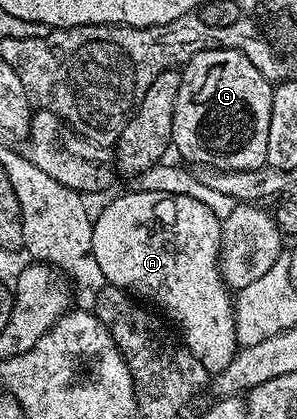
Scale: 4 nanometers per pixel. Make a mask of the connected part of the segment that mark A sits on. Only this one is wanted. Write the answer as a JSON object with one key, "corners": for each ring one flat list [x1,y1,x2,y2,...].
{"corners":[[135,192,114,198,100,214,95,214,92,222,93,255,102,267,109,286,123,289,125,293,137,298,145,297,140,298,145,302,153,301,148,303,155,306,169,322,176,321,175,328,179,336,202,363,204,370,209,375,219,375,238,351,234,297,220,268,221,218,216,217,206,203,193,197,173,193]]}

